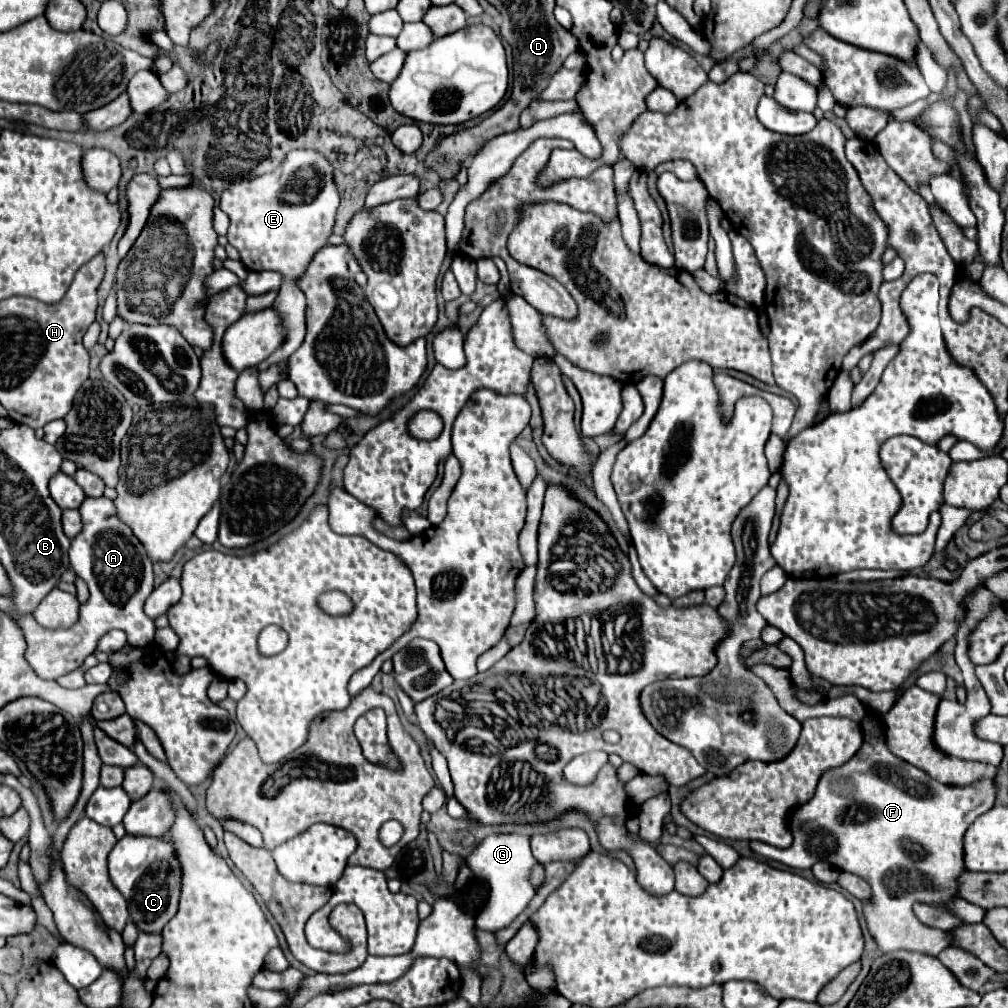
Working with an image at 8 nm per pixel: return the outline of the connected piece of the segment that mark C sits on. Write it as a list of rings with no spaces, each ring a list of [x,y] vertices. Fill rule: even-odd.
[[[125,834],[109,854],[109,876],[113,884],[123,892],[129,906],[129,918],[137,924],[141,932],[159,934],[163,926],[177,914],[179,896],[181,896],[181,864],[177,862],[177,854],[173,854],[173,844],[165,842],[165,836],[131,836]]]

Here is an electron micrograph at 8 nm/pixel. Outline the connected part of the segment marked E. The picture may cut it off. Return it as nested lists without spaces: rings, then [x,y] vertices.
[[[291,150],[275,172],[231,182],[221,192],[219,208],[230,218],[227,239],[239,250],[243,264],[249,270],[275,270],[283,276],[283,296],[277,298],[273,306],[285,318],[287,338],[273,356],[255,366],[257,370],[265,370],[271,364],[289,358],[303,342],[307,304],[297,280],[307,270],[315,252],[327,246],[329,236],[333,234],[339,202],[333,164],[315,150]]]

